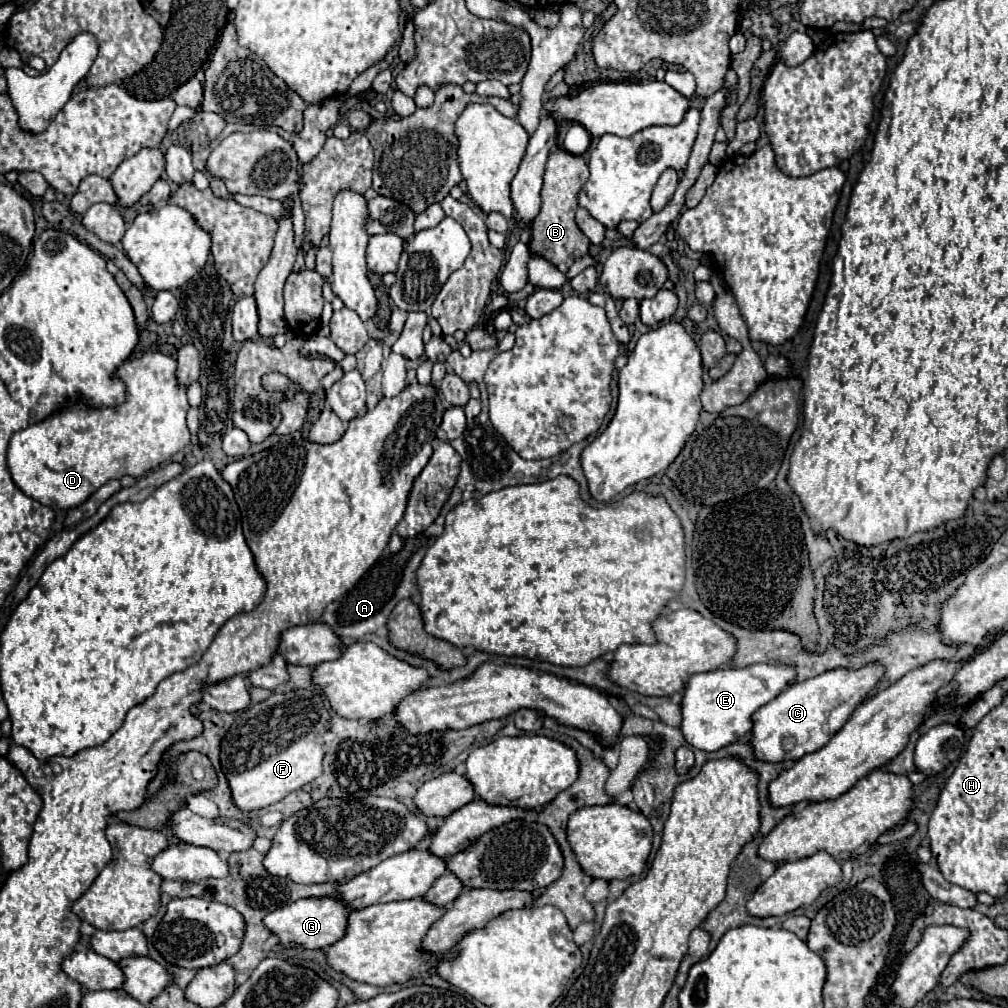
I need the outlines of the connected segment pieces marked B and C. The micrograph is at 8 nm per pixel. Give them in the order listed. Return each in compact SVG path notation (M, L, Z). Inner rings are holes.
M555 150L549 154L545 176L543 176L543 206L537 218L531 224L531 242L529 242L529 252L533 256L541 256L549 260L557 270L567 274L571 268L573 260L589 252L589 238L579 230L575 222L575 210L579 206L577 198L583 188L583 184L589 178L589 168L581 156L569 154L565 150Z
M869 662L857 670L833 668L819 676L807 678L803 682L791 684L775 700L761 706L753 714L753 748L755 756L765 762L785 762L799 760L801 756L823 748L853 716L855 708L869 696L875 684L883 678L885 668L879 662ZM785 736L795 736L797 746L787 752L781 744Z

